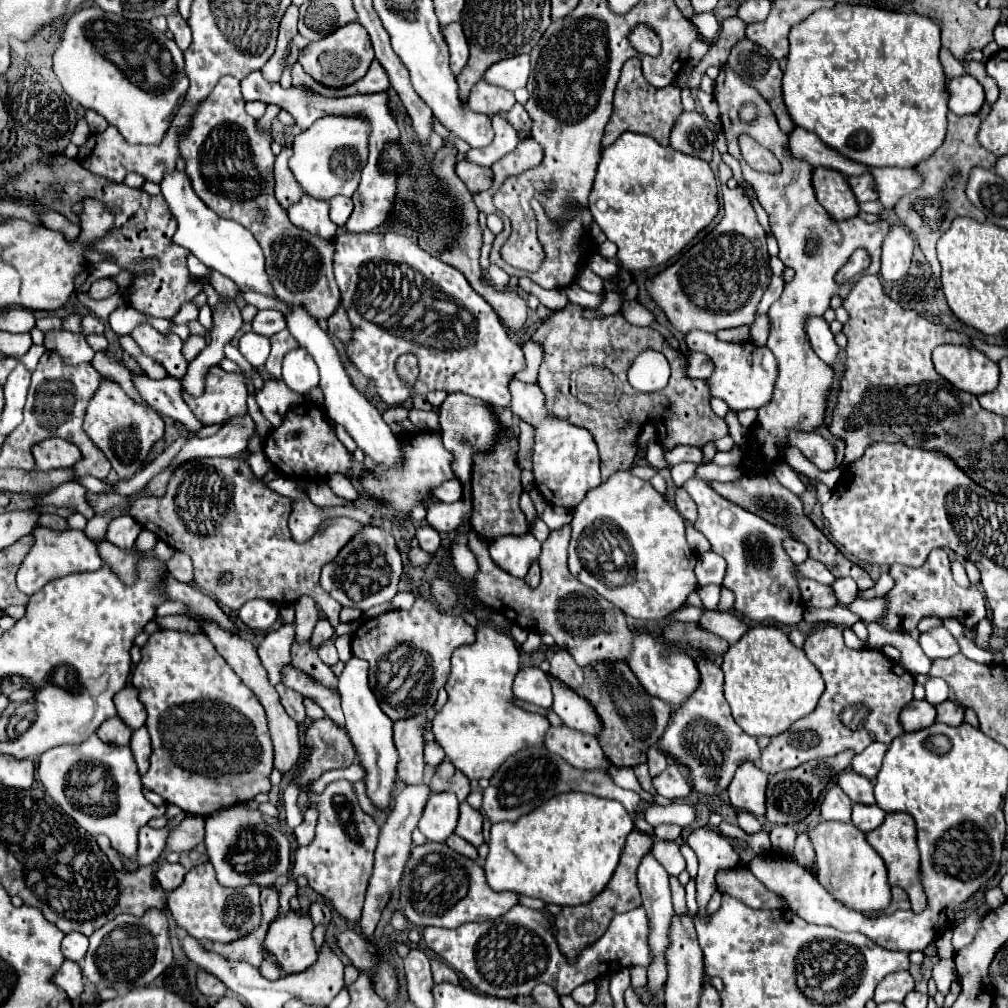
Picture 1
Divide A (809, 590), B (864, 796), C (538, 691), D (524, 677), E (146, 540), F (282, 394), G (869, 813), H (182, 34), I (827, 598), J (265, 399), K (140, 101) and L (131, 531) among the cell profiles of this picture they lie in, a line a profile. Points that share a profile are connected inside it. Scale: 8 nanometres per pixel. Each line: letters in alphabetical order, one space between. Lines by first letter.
A I
B
C D
E
F J
G
H
K
L

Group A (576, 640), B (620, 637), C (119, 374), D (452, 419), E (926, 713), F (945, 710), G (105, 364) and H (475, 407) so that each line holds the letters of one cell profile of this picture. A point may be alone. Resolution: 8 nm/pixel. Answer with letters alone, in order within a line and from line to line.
A B
C G
D H
E
F

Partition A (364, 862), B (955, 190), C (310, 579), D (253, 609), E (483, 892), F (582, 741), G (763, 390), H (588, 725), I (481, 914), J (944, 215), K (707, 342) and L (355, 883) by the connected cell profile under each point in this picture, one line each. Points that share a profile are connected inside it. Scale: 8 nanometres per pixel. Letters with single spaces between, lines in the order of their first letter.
A L
B J
C
D
E I
F
G K
H

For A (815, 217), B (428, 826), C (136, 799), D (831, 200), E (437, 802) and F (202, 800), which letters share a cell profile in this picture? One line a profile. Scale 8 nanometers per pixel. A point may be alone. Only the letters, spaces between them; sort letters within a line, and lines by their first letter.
A
B E
C
D
F

